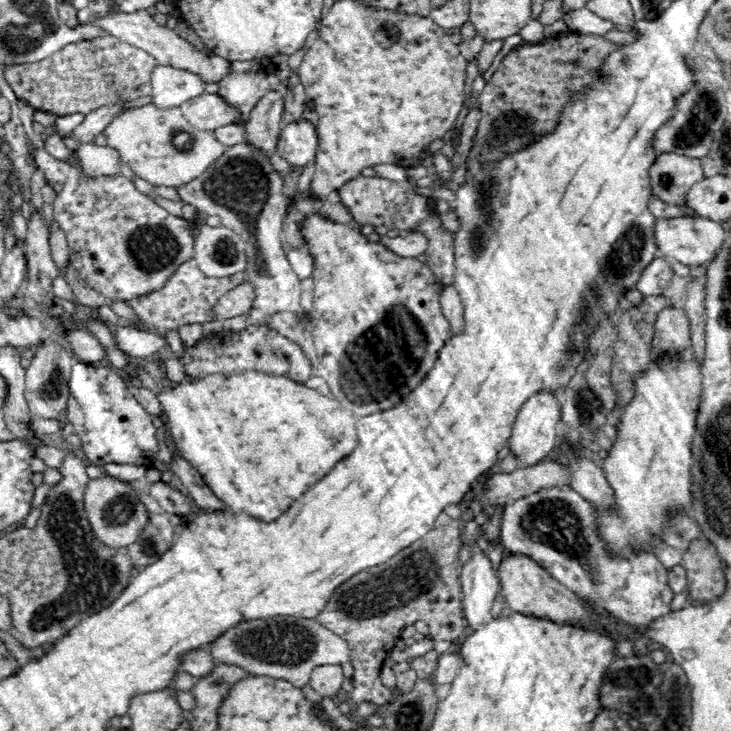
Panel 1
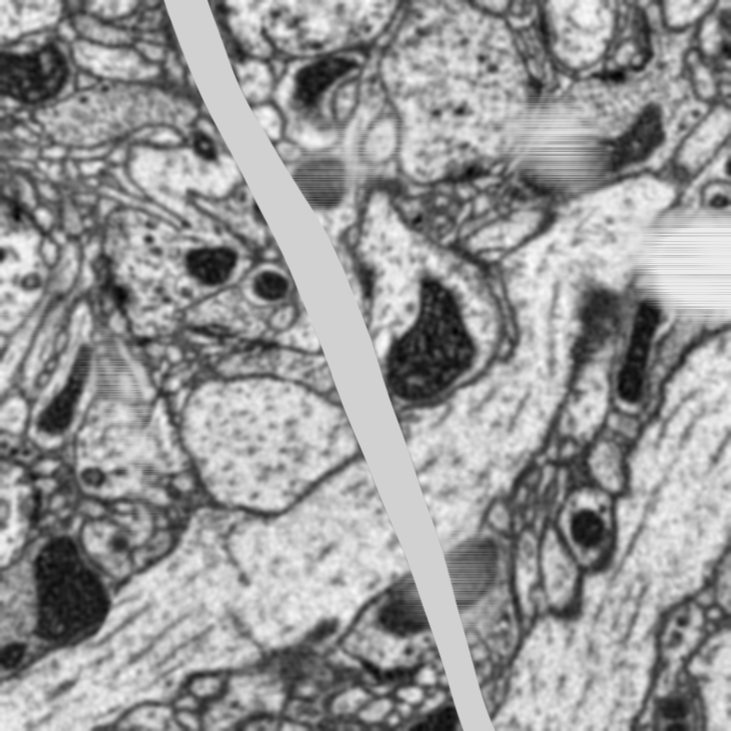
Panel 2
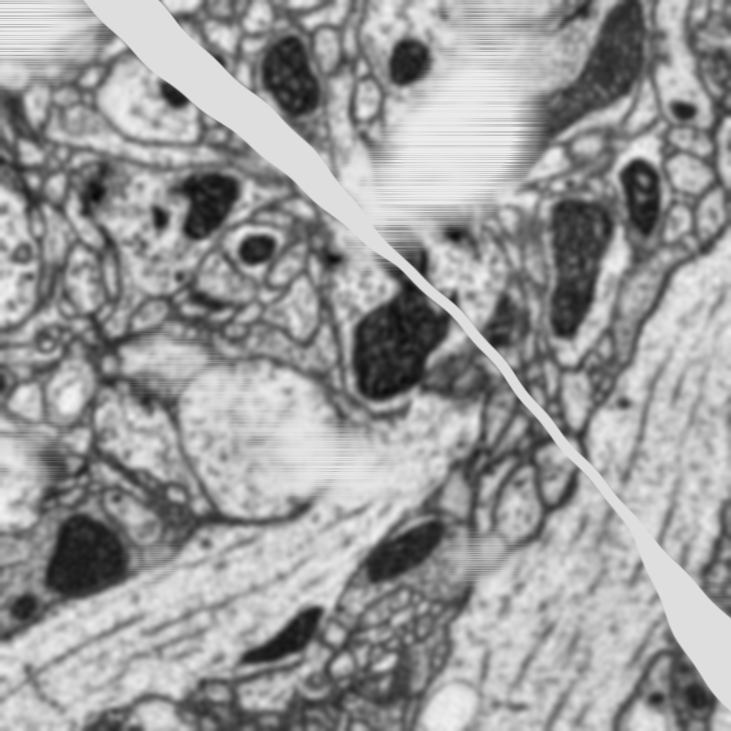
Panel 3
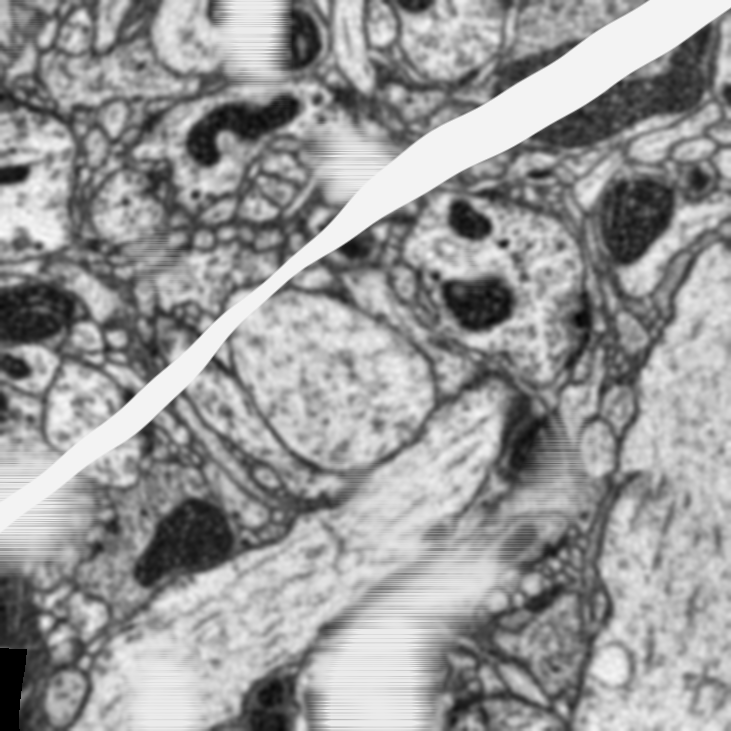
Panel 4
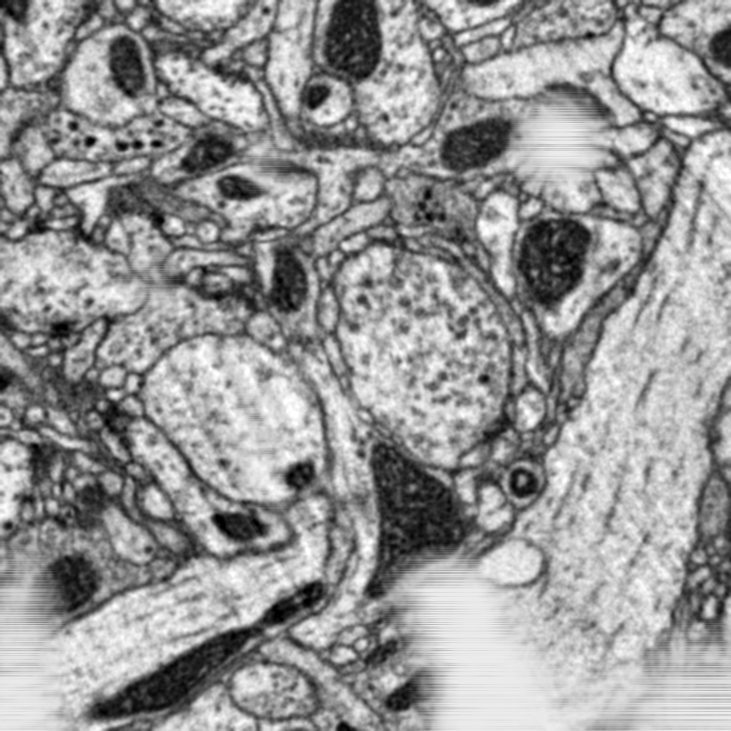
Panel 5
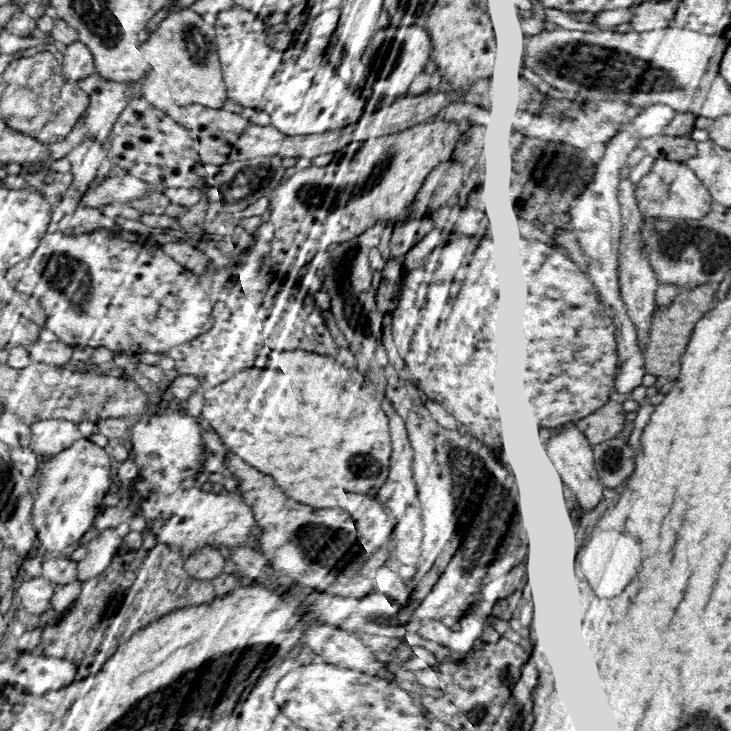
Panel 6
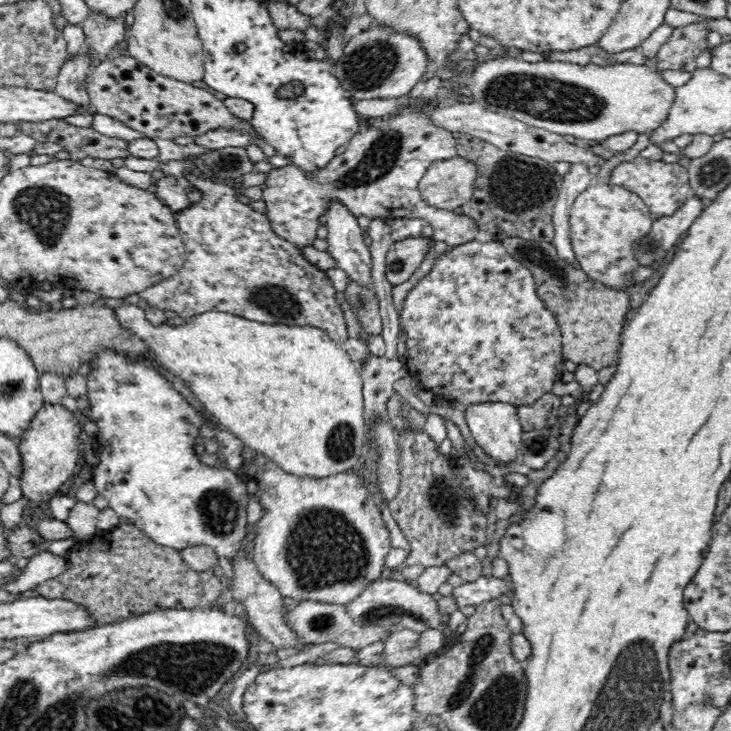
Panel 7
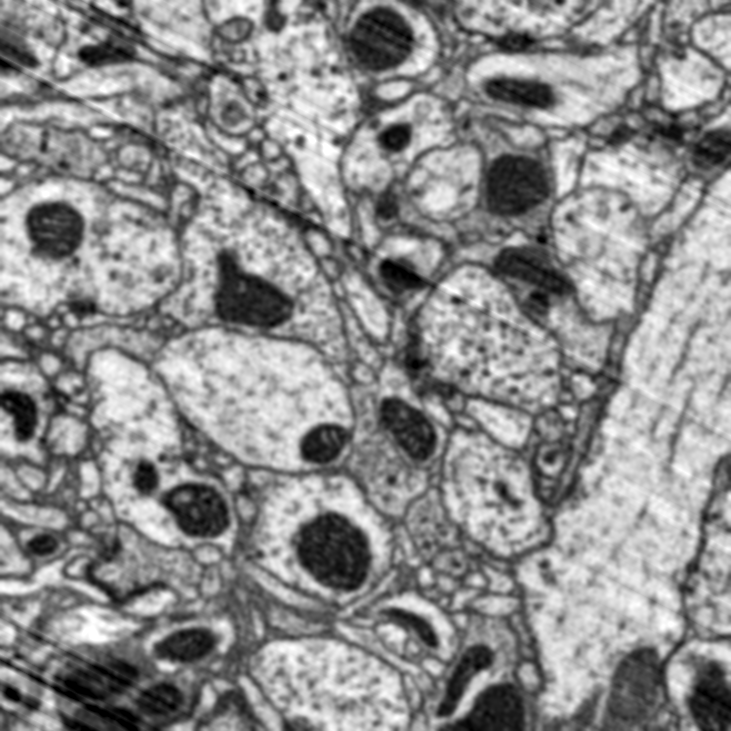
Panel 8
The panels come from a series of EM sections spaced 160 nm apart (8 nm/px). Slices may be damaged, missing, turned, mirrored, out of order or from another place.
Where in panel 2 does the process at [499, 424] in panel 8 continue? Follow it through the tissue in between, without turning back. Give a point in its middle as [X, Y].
[560, 575]

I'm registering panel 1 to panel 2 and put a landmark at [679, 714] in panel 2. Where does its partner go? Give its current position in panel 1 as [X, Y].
[661, 687]

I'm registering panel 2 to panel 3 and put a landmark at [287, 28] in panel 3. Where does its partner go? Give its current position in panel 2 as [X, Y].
[301, 71]

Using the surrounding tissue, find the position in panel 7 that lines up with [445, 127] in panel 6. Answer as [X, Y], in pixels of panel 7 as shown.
[434, 144]

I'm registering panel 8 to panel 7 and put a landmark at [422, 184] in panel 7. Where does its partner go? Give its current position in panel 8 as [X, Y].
[415, 185]

